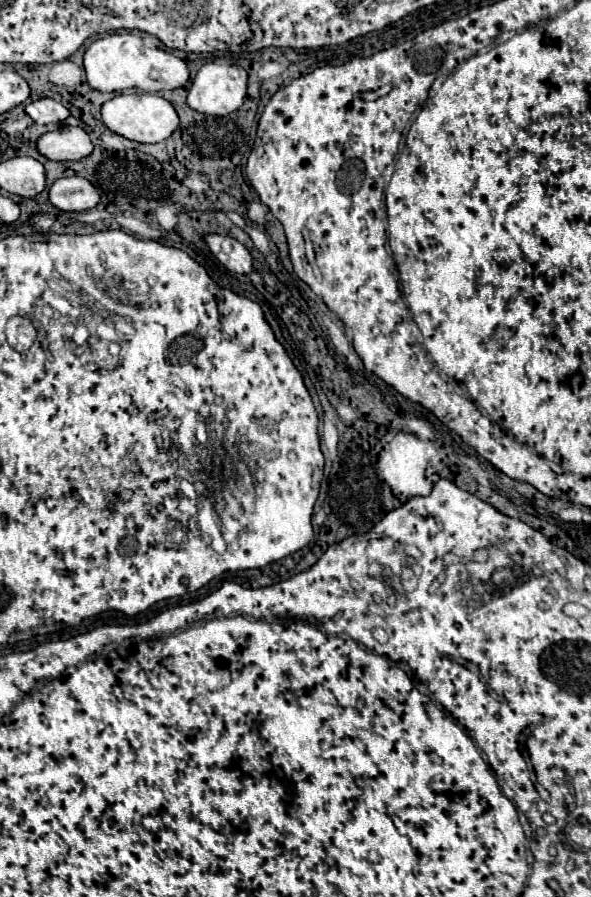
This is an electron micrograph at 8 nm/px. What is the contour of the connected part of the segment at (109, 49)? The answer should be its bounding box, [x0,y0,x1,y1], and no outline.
[83,32,189,92]

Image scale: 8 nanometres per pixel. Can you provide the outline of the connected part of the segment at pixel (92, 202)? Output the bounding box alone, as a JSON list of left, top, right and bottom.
[49,178,99,212]

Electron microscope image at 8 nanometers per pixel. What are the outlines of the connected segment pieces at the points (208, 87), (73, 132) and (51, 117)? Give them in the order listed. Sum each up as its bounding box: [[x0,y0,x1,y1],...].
[[187,62,247,116],[37,126,93,162],[25,98,69,124]]

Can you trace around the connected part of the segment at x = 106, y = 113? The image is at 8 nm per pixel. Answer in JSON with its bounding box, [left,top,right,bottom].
[101,94,179,144]

